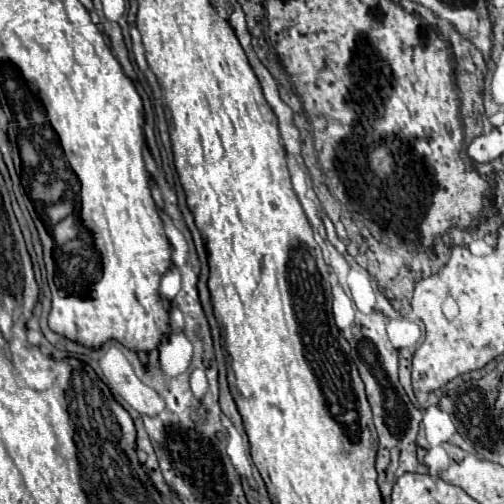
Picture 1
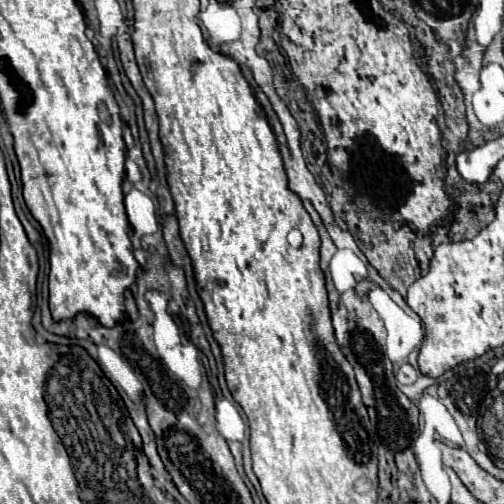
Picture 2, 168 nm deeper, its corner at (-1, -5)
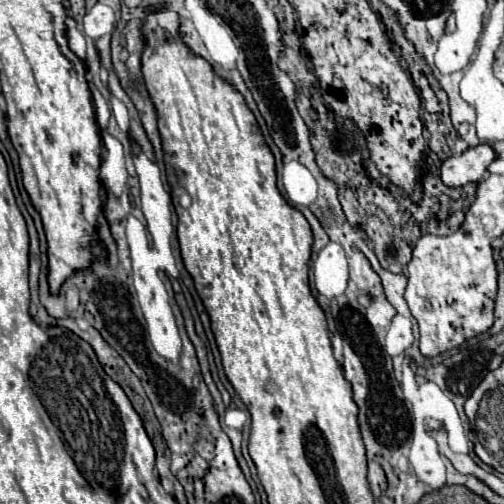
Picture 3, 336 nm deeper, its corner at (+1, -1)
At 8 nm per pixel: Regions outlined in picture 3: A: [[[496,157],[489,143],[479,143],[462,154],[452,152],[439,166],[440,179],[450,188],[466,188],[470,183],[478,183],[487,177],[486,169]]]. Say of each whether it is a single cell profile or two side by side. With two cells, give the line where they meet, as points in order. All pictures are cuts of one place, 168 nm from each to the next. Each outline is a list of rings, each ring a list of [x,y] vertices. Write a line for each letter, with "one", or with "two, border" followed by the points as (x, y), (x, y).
A: one

